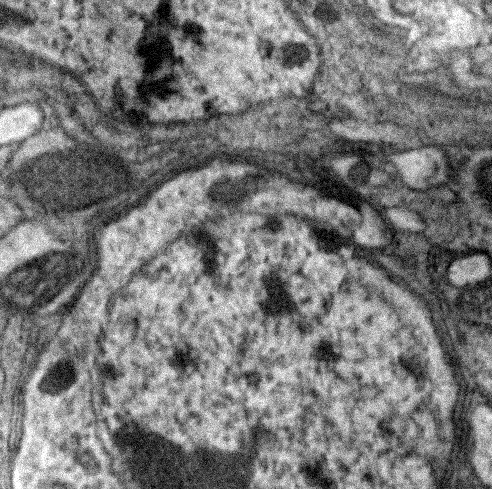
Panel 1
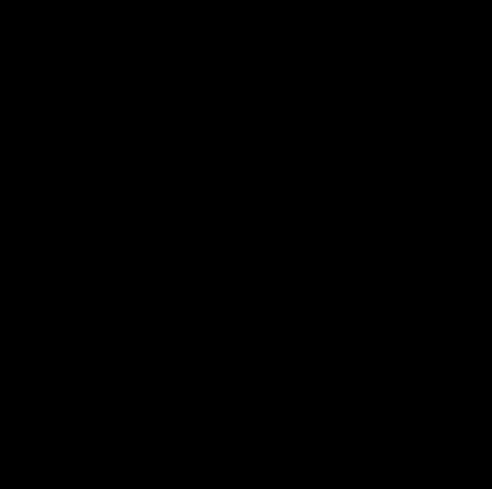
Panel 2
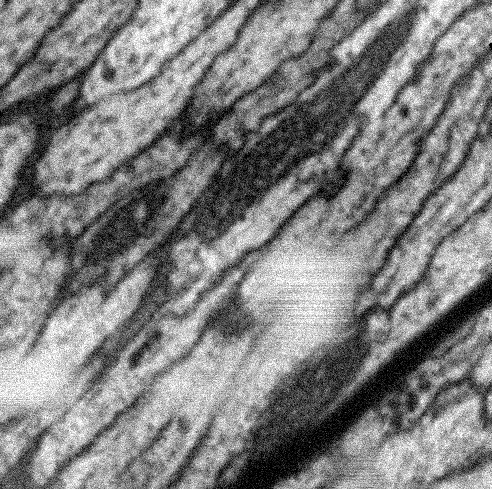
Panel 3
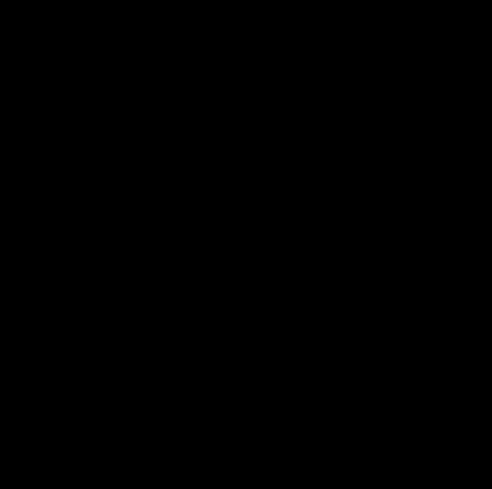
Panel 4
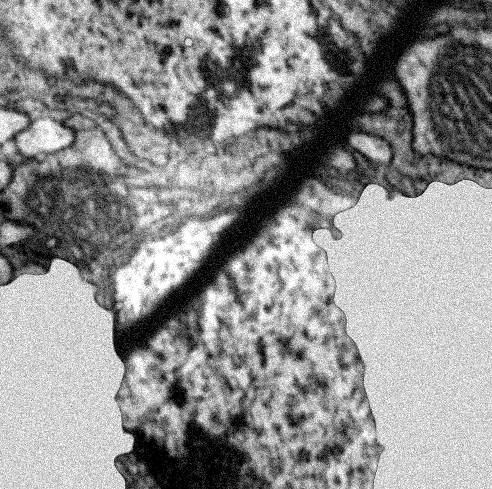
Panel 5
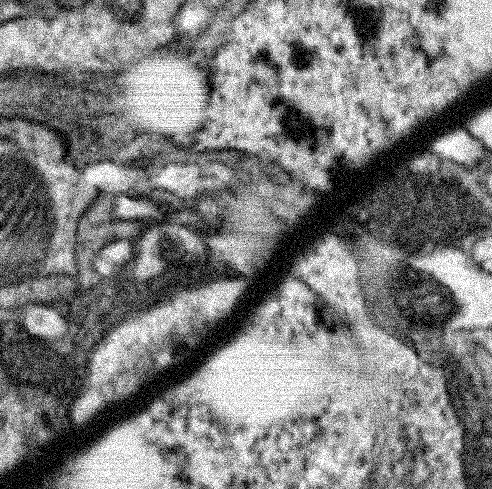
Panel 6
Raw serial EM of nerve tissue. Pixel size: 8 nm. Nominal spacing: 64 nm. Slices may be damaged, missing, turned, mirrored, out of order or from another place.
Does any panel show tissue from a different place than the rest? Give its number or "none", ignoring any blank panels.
3

